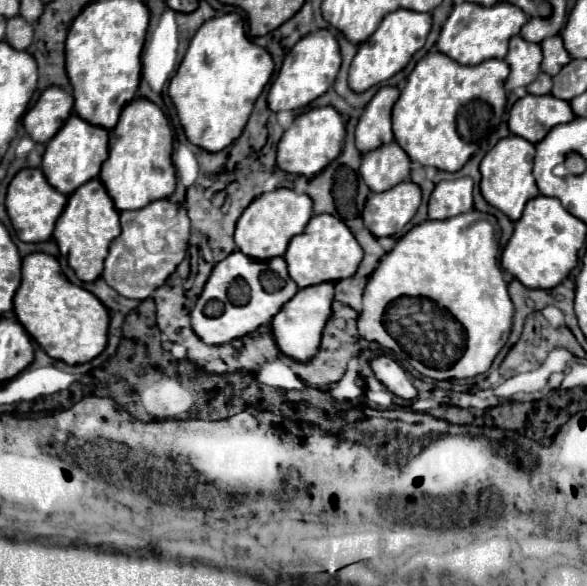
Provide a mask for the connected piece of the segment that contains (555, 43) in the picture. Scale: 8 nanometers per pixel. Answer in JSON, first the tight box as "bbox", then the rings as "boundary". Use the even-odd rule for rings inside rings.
{"bbox":[541,35,571,75],"boundary":[[[559,35],[551,37],[551,39],[545,39],[541,43],[541,49],[543,49],[543,63],[541,63],[541,69],[549,75],[557,75],[561,71],[563,65],[567,65],[571,61],[569,53],[565,51],[563,47],[563,39]]]}

